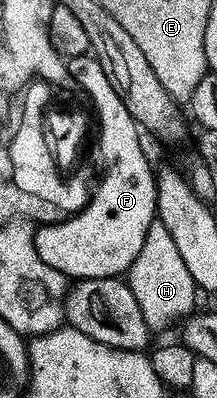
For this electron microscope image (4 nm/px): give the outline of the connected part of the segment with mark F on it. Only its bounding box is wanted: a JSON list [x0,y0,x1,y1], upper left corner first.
[33,57,157,278]

